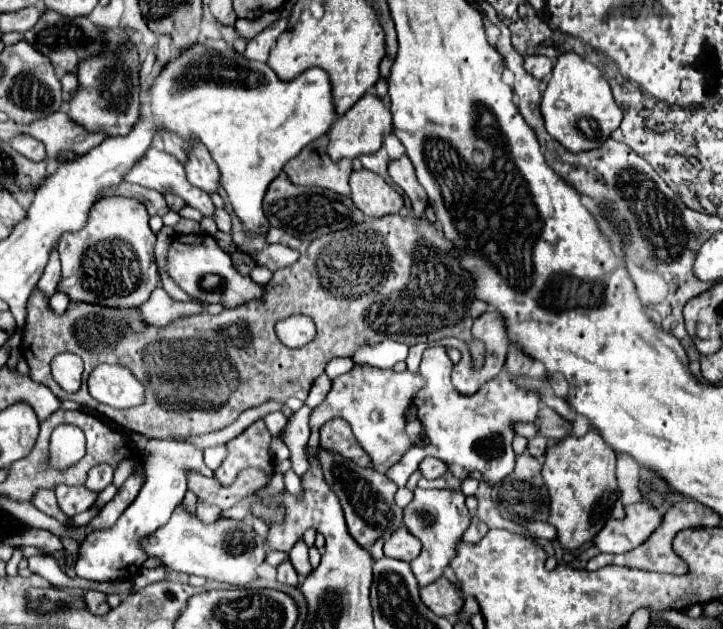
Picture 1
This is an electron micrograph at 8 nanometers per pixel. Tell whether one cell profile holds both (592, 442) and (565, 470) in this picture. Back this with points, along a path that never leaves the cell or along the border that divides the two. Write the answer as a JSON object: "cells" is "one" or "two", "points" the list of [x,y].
{"cells":"one","points":[[568,446]]}

